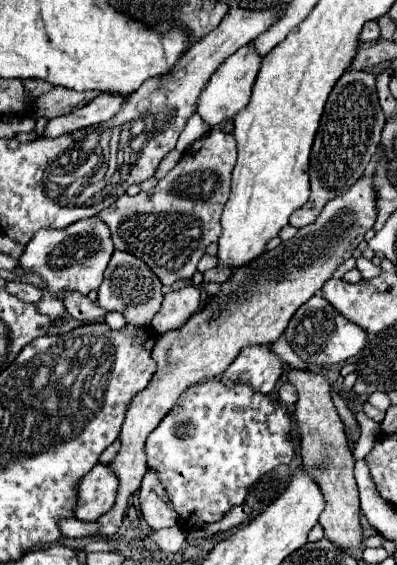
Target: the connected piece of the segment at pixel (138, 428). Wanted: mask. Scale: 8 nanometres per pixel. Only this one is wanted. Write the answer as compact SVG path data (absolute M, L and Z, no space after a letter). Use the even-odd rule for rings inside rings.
M360 178L346 194L336 196L334 200L330 200L324 210L320 212L320 216L316 218L314 224L308 224L304 228L298 230L298 234L294 238L290 238L288 242L282 242L278 248L268 250L264 254L260 254L258 258L252 260L252 264L244 264L240 268L236 268L232 272L232 276L220 284L220 290L216 294L212 294L206 304L184 324L184 328L180 328L178 332L168 332L164 336L156 338L154 350L152 350L152 360L156 362L156 374L152 376L150 384L138 392L138 396L132 400L132 406L128 406L126 412L126 420L120 432L120 440L122 440L122 448L118 452L118 456L110 462L112 470L116 472L118 480L120 480L120 488L118 488L118 496L116 496L116 504L112 506L112 510L108 510L104 516L98 518L100 526L102 526L102 536L110 538L112 534L118 532L122 518L124 518L124 510L128 506L128 498L132 496L134 490L140 488L140 482L148 470L146 466L146 438L148 434L158 426L158 422L168 414L168 410L178 402L180 394L194 384L200 384L208 378L220 378L224 374L224 370L236 360L236 356L240 354L240 350L244 346L270 346L274 344L286 330L290 318L294 316L294 312L308 300L312 298L326 280L332 278L334 270L352 256L352 252L356 250L356 246L360 244L360 240L364 240L364 234L374 226L376 222L376 196L372 190L372 178ZM300 248L310 248L310 258L306 254L300 252Z

